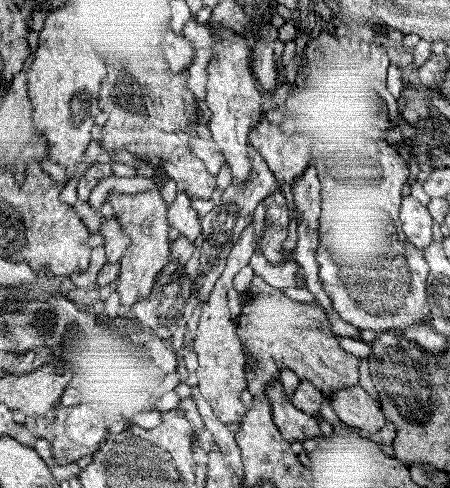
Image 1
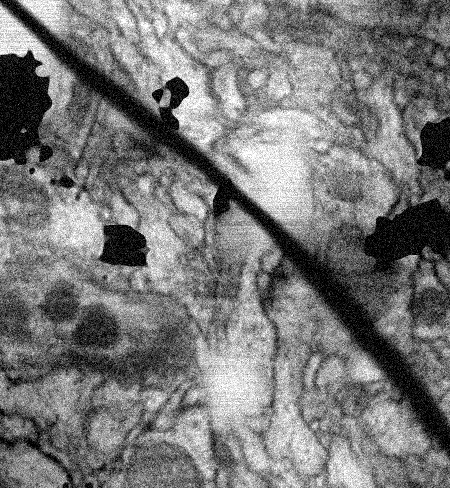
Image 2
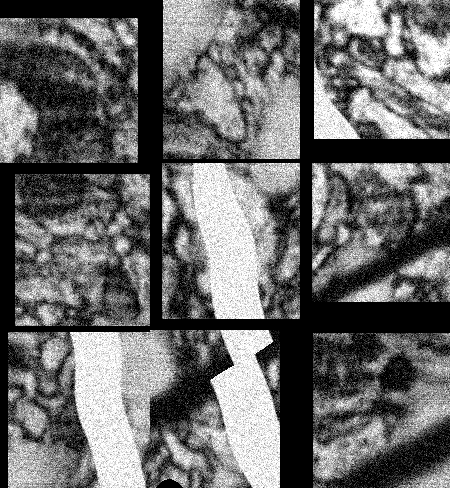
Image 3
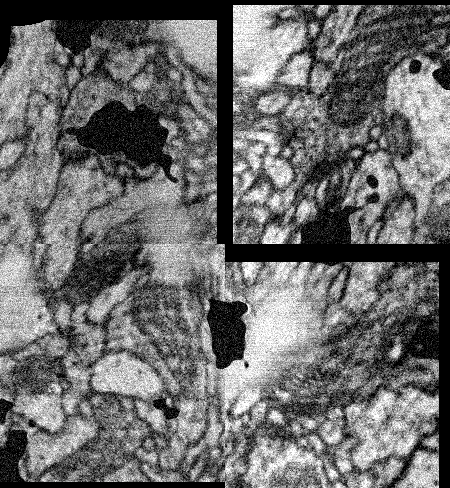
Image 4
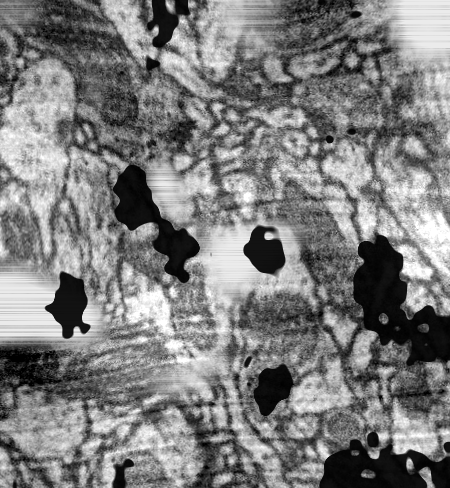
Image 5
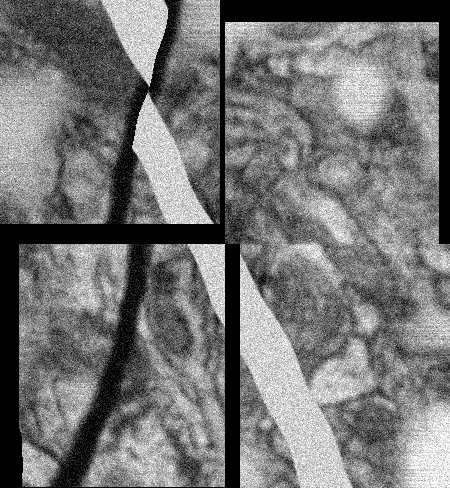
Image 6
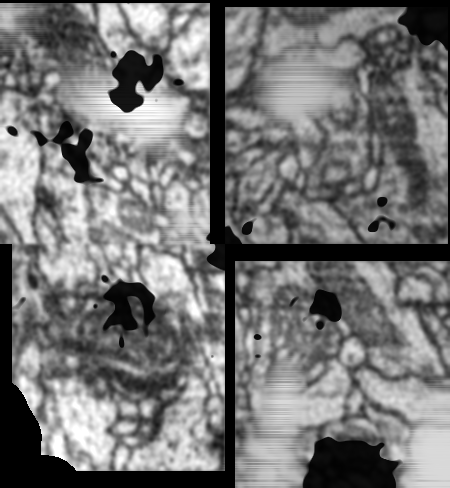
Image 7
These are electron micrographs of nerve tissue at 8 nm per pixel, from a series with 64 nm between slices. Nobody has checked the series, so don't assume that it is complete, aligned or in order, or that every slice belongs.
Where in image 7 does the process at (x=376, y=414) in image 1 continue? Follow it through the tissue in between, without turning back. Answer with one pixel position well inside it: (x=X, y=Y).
(x=320, y=403)

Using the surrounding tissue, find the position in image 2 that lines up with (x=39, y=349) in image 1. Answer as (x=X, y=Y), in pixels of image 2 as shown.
(x=55, y=340)

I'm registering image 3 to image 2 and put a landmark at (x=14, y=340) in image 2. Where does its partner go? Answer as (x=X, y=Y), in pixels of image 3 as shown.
(x=323, y=392)

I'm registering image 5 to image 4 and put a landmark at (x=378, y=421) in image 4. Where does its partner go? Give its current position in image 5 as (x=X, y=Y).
(x=48, y=415)

